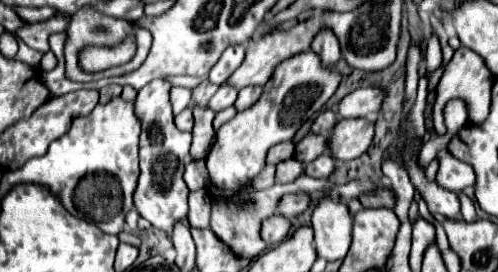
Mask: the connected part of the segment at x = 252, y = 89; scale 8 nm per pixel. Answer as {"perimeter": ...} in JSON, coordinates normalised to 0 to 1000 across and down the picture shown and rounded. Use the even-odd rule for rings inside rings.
{"perimeter":[[[494,316],[478,338],[478,360],[474,360],[474,404],[494,404],[502,397],[526,346],[526,324],[522,316]]]}

